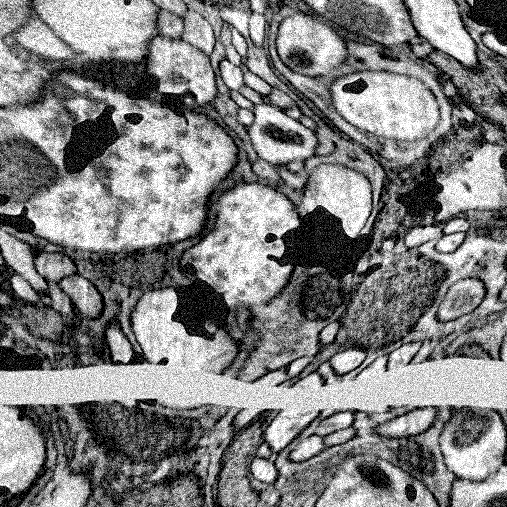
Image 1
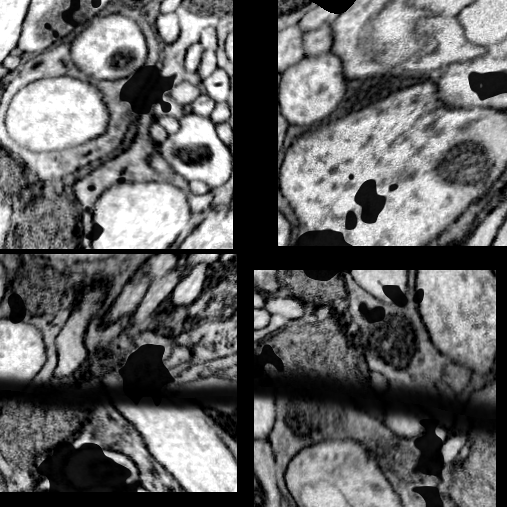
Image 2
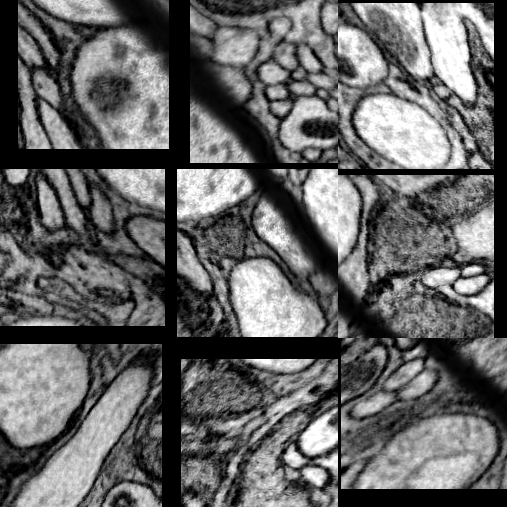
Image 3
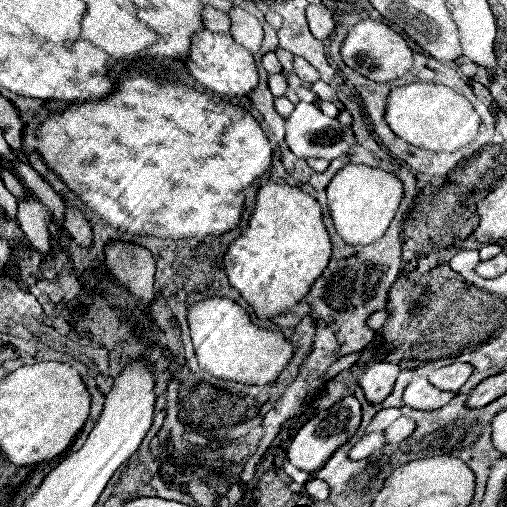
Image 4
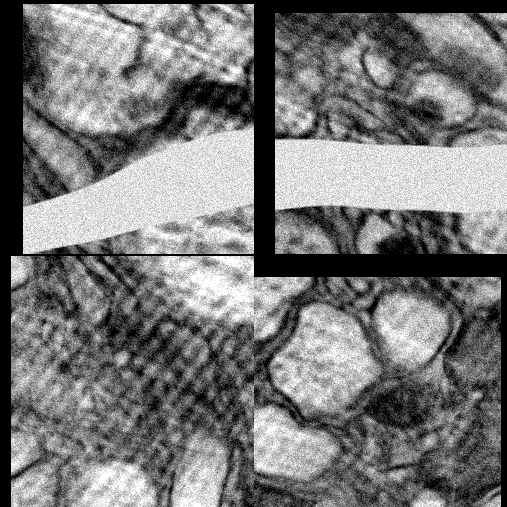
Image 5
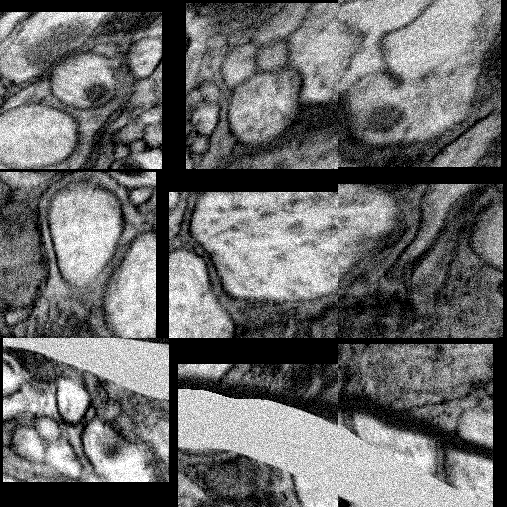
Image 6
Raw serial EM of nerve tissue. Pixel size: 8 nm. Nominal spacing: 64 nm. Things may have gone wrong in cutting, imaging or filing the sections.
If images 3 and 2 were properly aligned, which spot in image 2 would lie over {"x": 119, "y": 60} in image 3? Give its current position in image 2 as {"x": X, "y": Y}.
{"x": 461, "y": 138}

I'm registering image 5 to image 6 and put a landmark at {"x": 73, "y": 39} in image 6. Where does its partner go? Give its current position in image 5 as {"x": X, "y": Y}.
{"x": 455, "y": 59}

